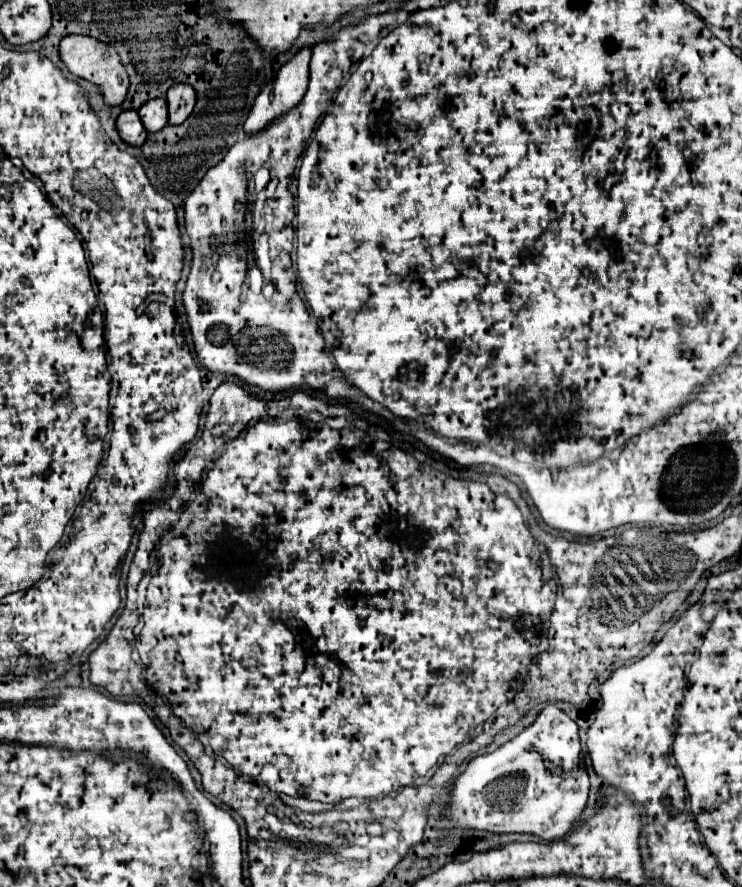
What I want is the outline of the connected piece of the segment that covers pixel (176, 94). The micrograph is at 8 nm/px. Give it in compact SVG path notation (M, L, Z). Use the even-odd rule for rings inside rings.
M176 84L166 94L168 110L170 110L170 124L182 124L194 110L196 104L196 90L188 84Z

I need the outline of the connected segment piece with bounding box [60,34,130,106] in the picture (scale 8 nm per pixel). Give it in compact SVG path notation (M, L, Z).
M68 34L60 42L60 58L62 58L62 62L66 64L66 68L72 74L76 74L76 76L80 76L84 80L90 80L92 84L98 84L102 88L102 92L104 92L106 104L118 106L118 104L122 104L126 100L130 80L128 80L126 68L120 64L120 56L114 50L114 46L110 46L106 42L100 42L100 40L92 38L92 36Z

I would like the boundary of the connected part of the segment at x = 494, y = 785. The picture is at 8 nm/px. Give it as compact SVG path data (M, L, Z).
M548 704L536 720L494 752L472 758L458 776L450 808L448 826L476 828L488 832L528 832L542 840L564 836L580 822L588 802L588 772L582 766L582 746L578 724Z

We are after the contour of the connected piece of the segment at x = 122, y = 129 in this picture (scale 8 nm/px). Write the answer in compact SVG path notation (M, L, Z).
M124 110L118 120L116 120L116 126L118 126L118 132L120 132L120 138L126 142L126 144L132 144L132 146L138 146L138 144L144 144L148 132L144 132L144 124L140 124L140 116L136 110Z

